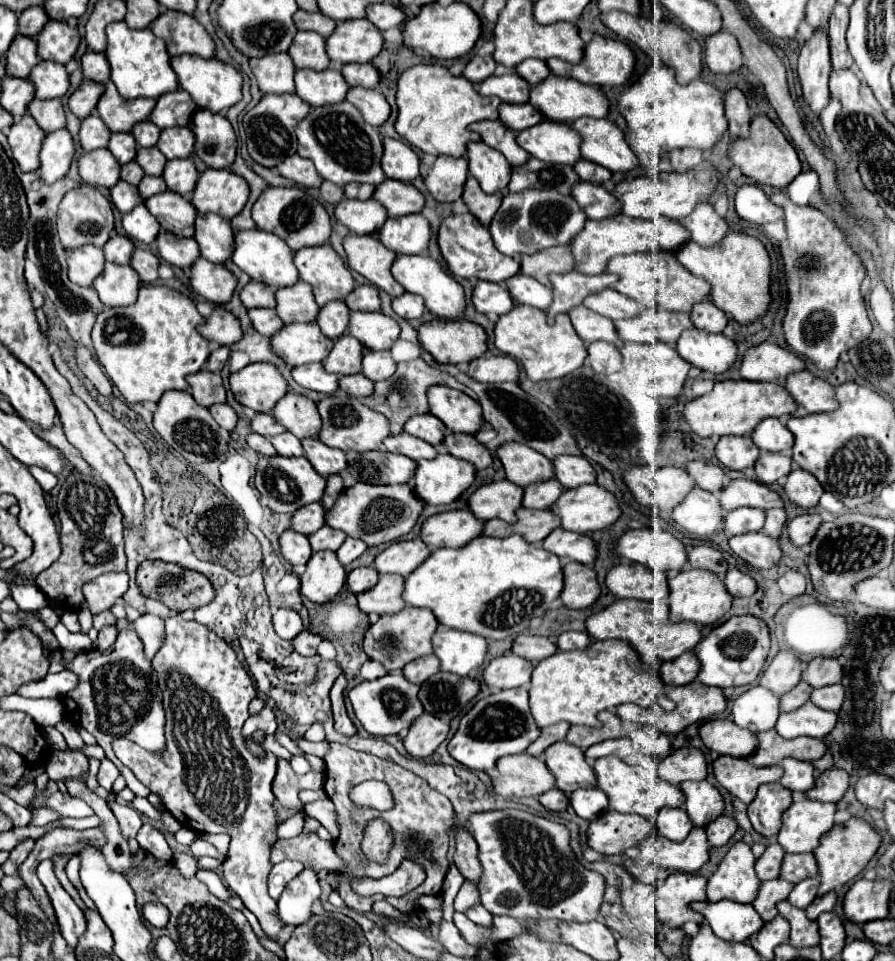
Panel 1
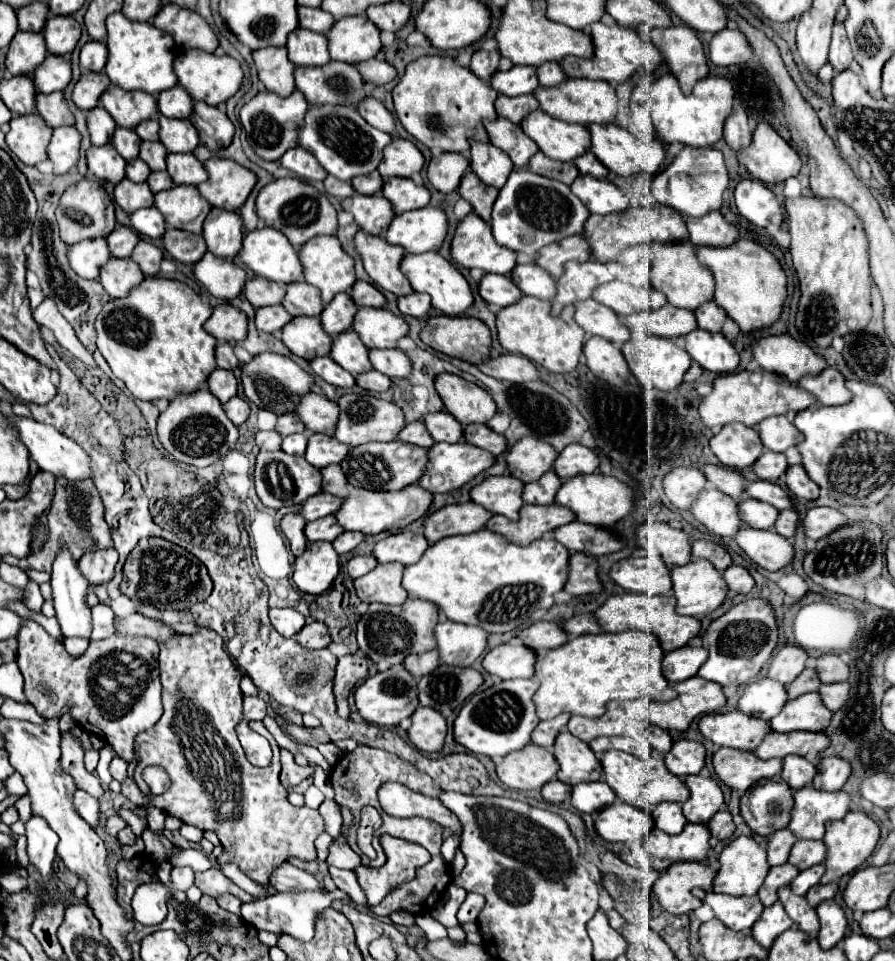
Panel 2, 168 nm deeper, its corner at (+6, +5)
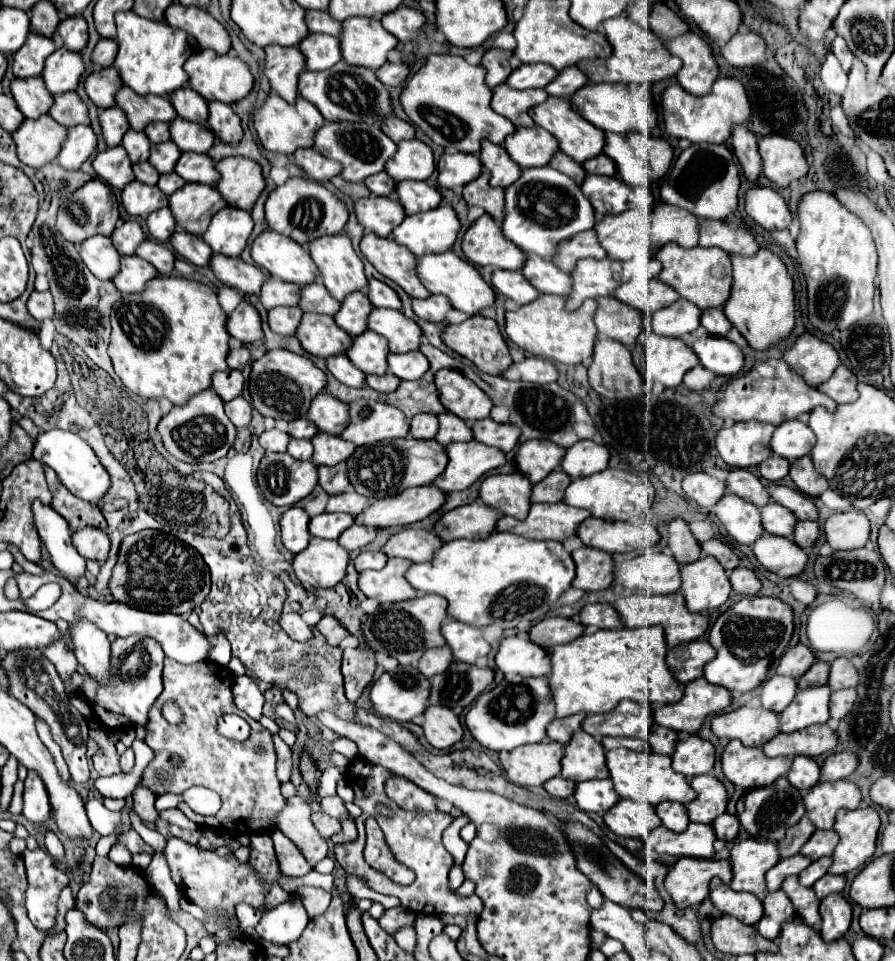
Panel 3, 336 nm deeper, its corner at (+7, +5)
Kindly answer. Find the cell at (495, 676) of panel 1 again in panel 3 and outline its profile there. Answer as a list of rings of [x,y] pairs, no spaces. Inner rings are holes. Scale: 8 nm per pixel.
[[[518,634],[504,638],[498,654],[496,666],[504,674],[518,674],[518,676],[546,676],[550,672],[550,656],[548,650],[534,644],[528,636]]]

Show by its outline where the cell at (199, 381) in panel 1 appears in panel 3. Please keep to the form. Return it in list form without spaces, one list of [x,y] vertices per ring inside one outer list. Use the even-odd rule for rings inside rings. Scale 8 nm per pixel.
[[[230,370],[230,372],[216,372],[212,376],[212,390],[224,400],[230,402],[236,396],[240,396],[244,388],[244,378],[240,370]]]

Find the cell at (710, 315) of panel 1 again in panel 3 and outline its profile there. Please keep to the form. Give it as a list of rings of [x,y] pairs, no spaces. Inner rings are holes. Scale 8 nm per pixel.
[[[708,308],[700,316],[700,324],[714,336],[726,336],[728,330],[732,328],[730,320],[724,316],[722,308]]]

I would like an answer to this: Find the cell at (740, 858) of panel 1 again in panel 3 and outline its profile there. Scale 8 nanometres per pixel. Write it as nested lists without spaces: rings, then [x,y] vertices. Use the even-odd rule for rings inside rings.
[[[756,838],[740,840],[730,850],[732,882],[730,888],[736,892],[750,892],[760,900],[768,894],[764,874],[780,860],[774,842],[758,842]]]

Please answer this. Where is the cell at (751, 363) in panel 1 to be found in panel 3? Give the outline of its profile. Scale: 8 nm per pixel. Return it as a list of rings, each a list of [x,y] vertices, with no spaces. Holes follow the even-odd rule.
[[[808,332],[798,336],[796,342],[782,352],[780,360],[784,360],[798,376],[802,376],[808,386],[826,382],[840,362],[838,352],[828,342]]]

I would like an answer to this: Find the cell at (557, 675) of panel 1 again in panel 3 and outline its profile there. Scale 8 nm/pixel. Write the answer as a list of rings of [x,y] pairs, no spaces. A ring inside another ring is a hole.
[[[658,626],[596,630],[594,634],[582,634],[568,644],[554,646],[550,650],[552,672],[548,674],[548,684],[556,704],[556,718],[580,712],[610,712],[620,700],[634,700],[640,704],[678,702],[682,690],[666,666],[666,650],[664,632]]]

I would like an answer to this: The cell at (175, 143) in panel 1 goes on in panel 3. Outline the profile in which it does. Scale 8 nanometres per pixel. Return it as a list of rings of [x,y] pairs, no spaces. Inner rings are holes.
[[[182,118],[170,122],[170,138],[182,152],[204,154],[214,144],[214,134],[208,128]]]

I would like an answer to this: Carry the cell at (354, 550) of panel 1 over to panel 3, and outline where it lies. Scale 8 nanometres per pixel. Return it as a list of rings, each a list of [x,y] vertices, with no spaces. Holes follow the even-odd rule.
[[[352,524],[352,526],[338,538],[338,544],[340,544],[342,548],[346,548],[348,552],[350,552],[350,550],[360,550],[360,548],[366,546],[368,542],[372,542],[374,536],[376,536],[376,528]]]

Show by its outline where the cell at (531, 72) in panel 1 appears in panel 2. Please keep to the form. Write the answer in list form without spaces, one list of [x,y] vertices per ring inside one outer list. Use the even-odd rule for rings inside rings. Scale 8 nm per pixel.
[[[549,62],[549,64],[543,64],[537,68],[537,76],[539,76],[539,82],[541,86],[559,86],[561,80],[565,80],[565,72],[563,68],[557,64],[557,62]]]

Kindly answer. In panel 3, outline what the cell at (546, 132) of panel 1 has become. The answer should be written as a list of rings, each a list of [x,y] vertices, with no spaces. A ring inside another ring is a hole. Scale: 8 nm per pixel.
[[[550,96],[546,102],[534,106],[530,110],[530,118],[534,120],[536,126],[548,130],[556,140],[558,140],[558,148],[560,152],[564,152],[566,156],[570,156],[572,160],[576,162],[584,162],[584,160],[590,160],[594,158],[596,154],[602,152],[602,146],[604,146],[604,132],[600,128],[594,128],[590,126],[590,122],[582,120],[578,116],[578,112],[574,112],[574,108],[570,108],[570,102],[564,100],[564,98],[554,98]]]

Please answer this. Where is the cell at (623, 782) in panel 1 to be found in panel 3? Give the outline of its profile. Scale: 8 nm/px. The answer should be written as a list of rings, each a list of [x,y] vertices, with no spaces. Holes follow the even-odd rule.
[[[616,748],[616,750],[606,752],[606,764],[610,770],[610,778],[614,782],[614,790],[618,792],[620,798],[630,798],[636,802],[650,802],[652,806],[656,806],[664,800],[688,804],[696,796],[688,780],[670,768],[670,756],[662,756],[656,752],[644,754],[644,752],[634,752],[626,748]]]

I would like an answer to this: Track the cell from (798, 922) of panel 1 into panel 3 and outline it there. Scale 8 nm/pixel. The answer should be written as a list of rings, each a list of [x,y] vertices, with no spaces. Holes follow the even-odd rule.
[[[790,876],[782,882],[782,890],[786,892],[786,896],[790,898],[790,902],[794,904],[794,910],[798,912],[798,916],[802,918],[804,924],[818,928],[820,926],[820,914],[818,914],[818,898],[814,896],[812,888],[802,888],[798,884],[796,876]]]

